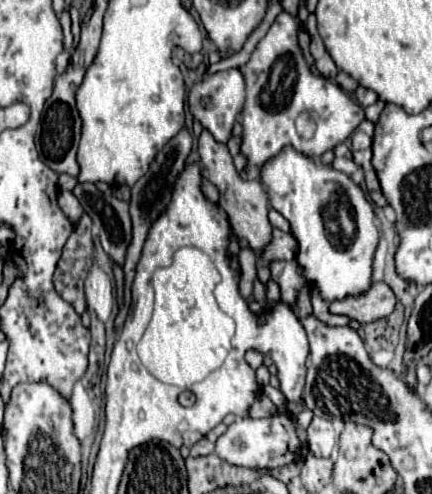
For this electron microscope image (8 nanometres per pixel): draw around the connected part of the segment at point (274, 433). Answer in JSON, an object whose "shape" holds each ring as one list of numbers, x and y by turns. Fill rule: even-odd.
{"shape":[[276,413,266,419,236,419,224,435,218,437,214,453,228,463,248,469,274,469,288,465,296,459,300,449,300,439,296,435,296,421,284,413]]}

